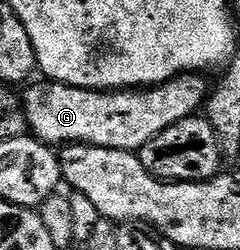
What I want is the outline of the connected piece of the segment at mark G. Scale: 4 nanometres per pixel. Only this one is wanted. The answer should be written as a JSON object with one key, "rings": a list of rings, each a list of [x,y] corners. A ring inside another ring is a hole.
{"rings":[[[181,76],[162,86],[151,88],[134,88],[121,92],[101,92],[98,90],[83,90],[80,87],[67,86],[65,82],[40,80],[37,86],[29,85],[28,91],[22,94],[24,119],[28,122],[28,130],[39,141],[60,148],[65,144],[81,146],[97,146],[111,150],[130,150],[139,152],[152,138],[163,130],[170,128],[183,118],[195,115],[205,105],[206,90],[200,76]]]}

